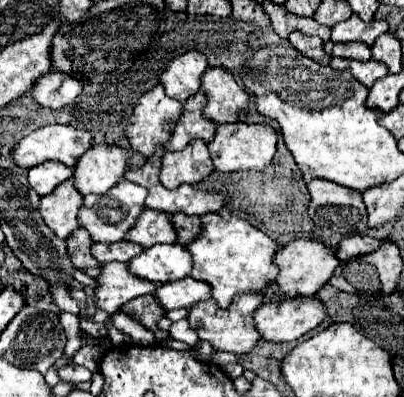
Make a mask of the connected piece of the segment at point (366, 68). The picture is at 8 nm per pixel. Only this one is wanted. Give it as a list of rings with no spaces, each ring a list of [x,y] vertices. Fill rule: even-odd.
[[[331,59],[329,67],[337,69],[337,71],[349,71],[353,73],[353,77],[357,77],[357,81],[361,81],[361,85],[365,85],[367,89],[379,79],[379,77],[385,77],[387,75],[387,67],[379,61],[347,61],[347,59]]]

